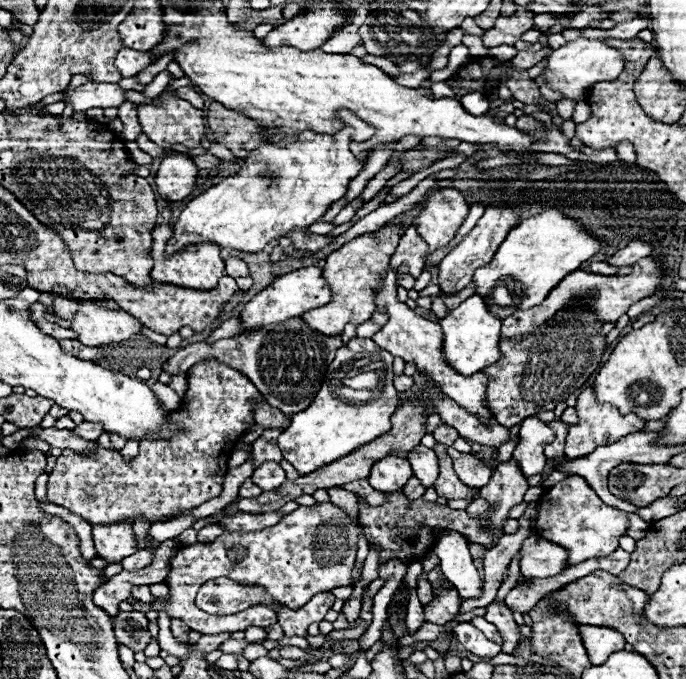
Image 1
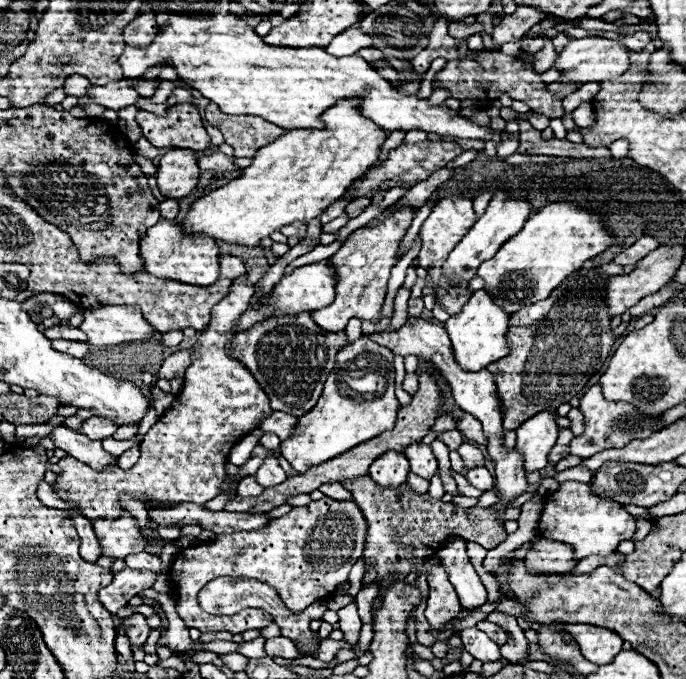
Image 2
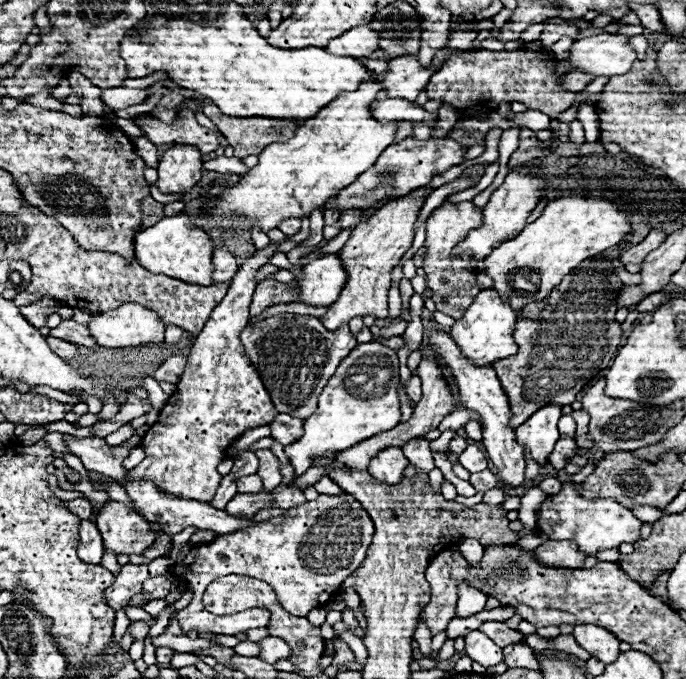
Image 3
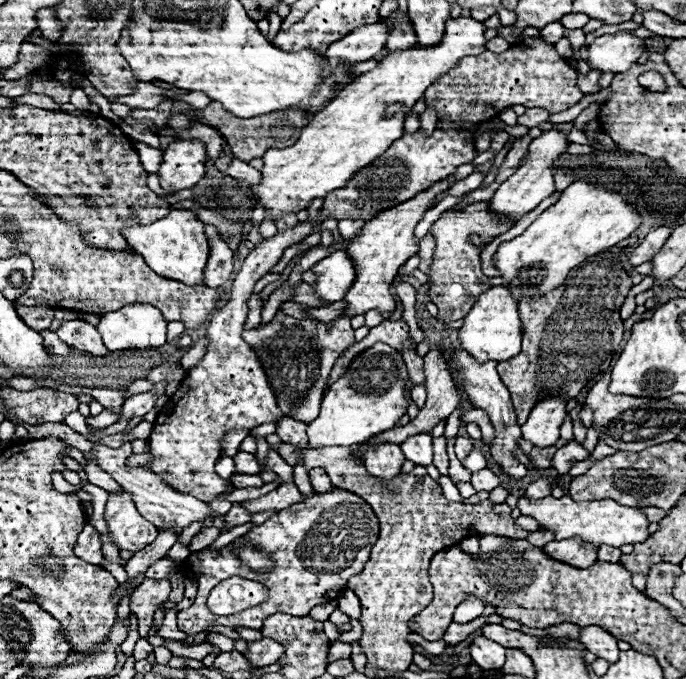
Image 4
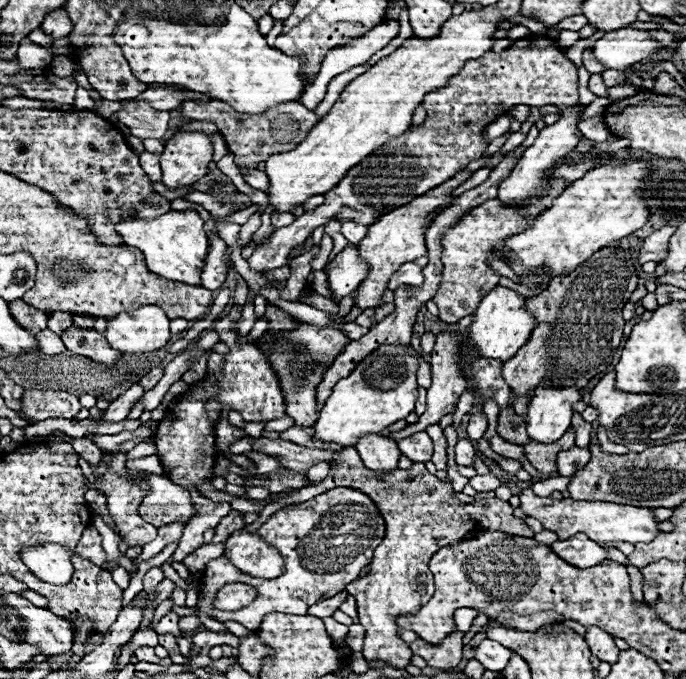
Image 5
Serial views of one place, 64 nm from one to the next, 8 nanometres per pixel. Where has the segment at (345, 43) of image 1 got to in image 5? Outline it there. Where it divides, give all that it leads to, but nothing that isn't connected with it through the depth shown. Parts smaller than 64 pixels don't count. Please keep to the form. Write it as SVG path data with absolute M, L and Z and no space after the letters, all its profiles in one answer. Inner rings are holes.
M386 20L386 22L378 24L376 28L370 28L364 36L352 38L350 44L332 48L324 56L324 62L322 62L320 72L316 74L314 82L304 90L304 96L300 98L300 102L308 110L314 110L322 102L324 92L328 88L328 82L334 76L338 76L340 72L350 70L352 66L358 66L358 64L368 62L372 54L376 54L380 48L388 46L390 40L398 36L398 30L400 30L398 20Z

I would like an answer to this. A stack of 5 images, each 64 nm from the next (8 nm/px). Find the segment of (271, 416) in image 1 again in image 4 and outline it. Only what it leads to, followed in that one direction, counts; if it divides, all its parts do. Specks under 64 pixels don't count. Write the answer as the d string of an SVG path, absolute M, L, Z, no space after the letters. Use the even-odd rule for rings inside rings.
M282 416L276 422L276 434L281 442L296 444L296 446L306 446L306 424L298 420L290 420L290 416Z

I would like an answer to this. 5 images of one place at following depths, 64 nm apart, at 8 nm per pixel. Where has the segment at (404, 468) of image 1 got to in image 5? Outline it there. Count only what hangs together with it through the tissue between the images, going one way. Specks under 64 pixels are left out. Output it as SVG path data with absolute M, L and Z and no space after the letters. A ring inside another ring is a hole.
M362 436L354 448L358 450L364 466L374 472L392 472L398 468L400 450L396 448L396 442L388 436Z

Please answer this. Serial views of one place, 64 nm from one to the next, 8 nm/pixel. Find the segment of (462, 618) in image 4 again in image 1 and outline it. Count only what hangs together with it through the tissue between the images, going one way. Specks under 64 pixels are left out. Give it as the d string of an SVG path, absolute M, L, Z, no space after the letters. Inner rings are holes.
M444 532L432 546L432 552L440 558L446 580L458 590L462 600L476 598L482 592L482 580L468 552L468 540L458 532Z

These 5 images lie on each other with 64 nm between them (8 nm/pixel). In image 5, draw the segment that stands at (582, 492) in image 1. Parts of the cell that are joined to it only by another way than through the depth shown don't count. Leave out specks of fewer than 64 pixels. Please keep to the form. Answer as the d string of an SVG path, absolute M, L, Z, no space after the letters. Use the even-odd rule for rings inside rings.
M526 488L520 494L520 508L524 510L526 516L532 516L542 522L546 530L552 530L558 534L560 540L568 540L578 532L584 532L590 540L598 544L608 544L608 542L630 542L638 544L644 542L648 544L660 530L658 520L654 520L650 508L636 508L636 506L622 506L614 502L586 502L586 500L572 500L572 498L562 498L562 500L552 500L552 498L540 498L536 496L530 488Z

